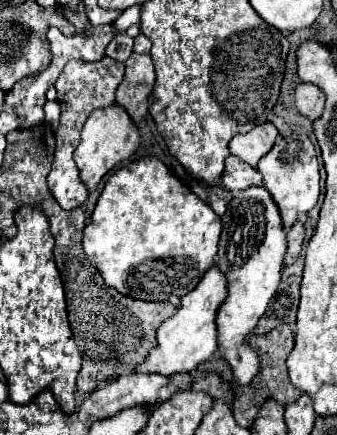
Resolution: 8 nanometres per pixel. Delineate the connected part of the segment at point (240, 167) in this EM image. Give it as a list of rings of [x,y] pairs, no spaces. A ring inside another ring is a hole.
[[[229,156],[225,160],[225,172],[221,184],[227,186],[229,190],[245,190],[251,186],[261,186],[263,178],[257,168],[241,162],[241,158],[237,156]]]

